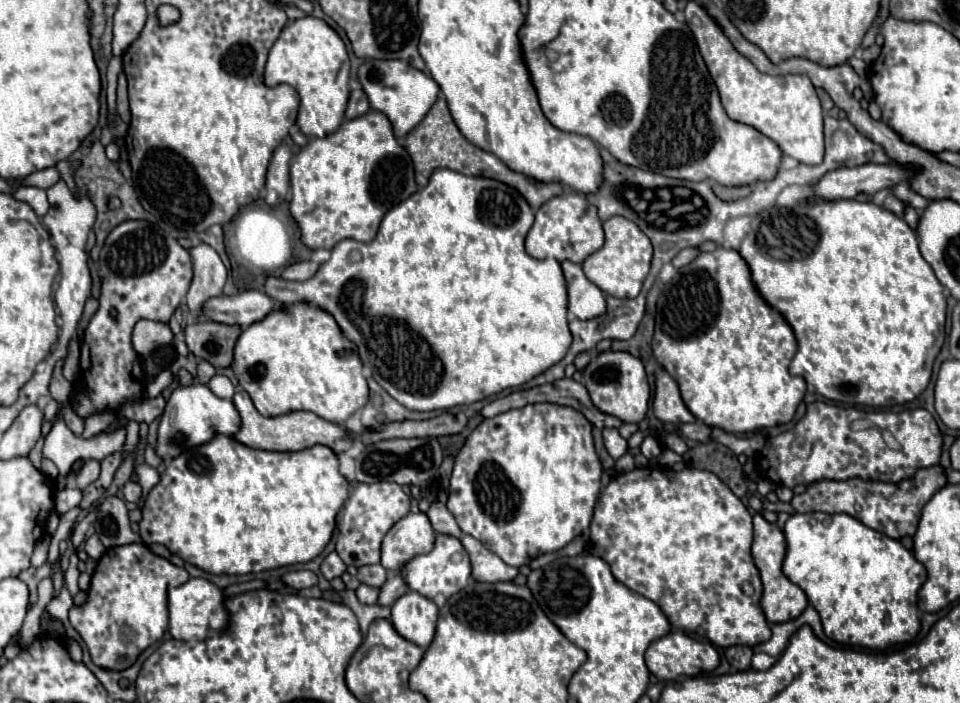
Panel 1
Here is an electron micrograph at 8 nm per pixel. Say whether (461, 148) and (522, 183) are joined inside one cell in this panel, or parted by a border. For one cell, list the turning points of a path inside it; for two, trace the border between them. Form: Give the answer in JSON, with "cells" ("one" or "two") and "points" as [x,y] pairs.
{"cells":"one","points":[[489,172]]}

